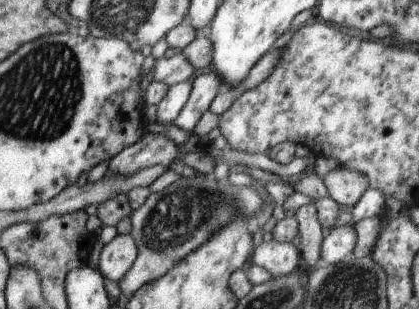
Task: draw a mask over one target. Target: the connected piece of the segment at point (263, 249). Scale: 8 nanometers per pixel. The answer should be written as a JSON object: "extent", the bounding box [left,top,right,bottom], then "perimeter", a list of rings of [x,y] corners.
{"extent":[250,239,301,276],"perimeter":[[[275,239],[262,242],[252,251],[250,263],[267,269],[273,276],[289,275],[297,264],[301,264],[300,248],[292,242],[279,242]]]}

